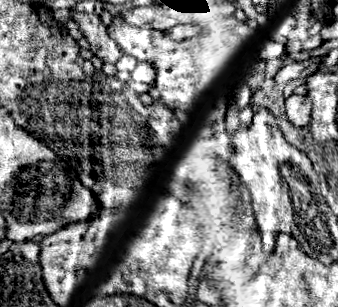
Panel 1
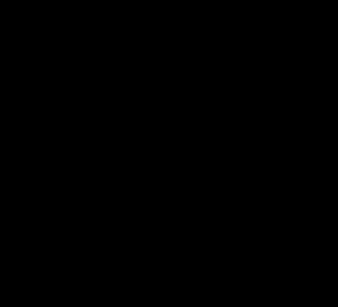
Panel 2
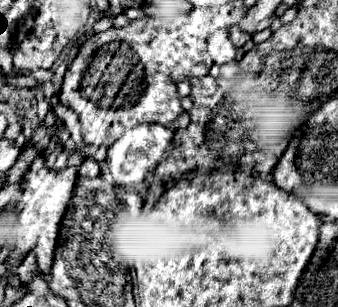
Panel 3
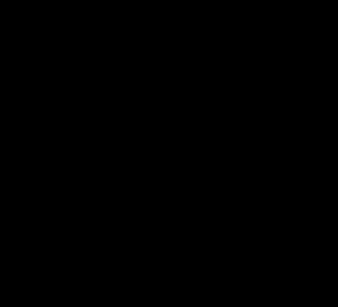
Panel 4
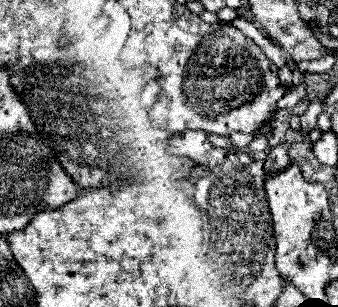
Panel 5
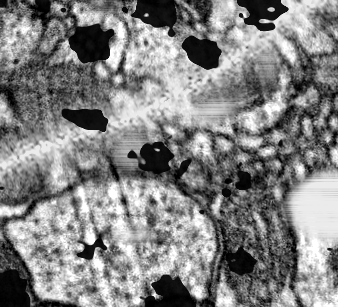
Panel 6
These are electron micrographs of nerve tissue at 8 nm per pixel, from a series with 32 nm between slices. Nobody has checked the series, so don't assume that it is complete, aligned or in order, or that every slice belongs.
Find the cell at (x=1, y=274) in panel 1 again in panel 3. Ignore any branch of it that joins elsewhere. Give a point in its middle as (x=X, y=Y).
(x=331, y=273)

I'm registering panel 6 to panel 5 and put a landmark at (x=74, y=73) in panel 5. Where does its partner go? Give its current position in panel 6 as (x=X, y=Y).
(x=59, y=73)

